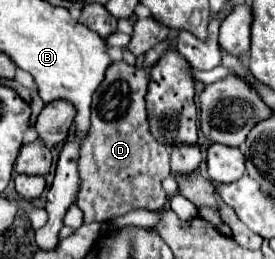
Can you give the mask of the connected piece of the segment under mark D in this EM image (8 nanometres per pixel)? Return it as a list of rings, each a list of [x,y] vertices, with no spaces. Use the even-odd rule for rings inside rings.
[[[115,61],[93,95],[91,127],[81,145],[79,159],[79,175],[83,177],[83,183],[77,207],[85,213],[85,223],[107,221],[137,207],[163,211],[167,205],[167,193],[161,183],[171,173],[169,151],[157,143],[149,131],[145,113],[147,85],[147,69]]]

